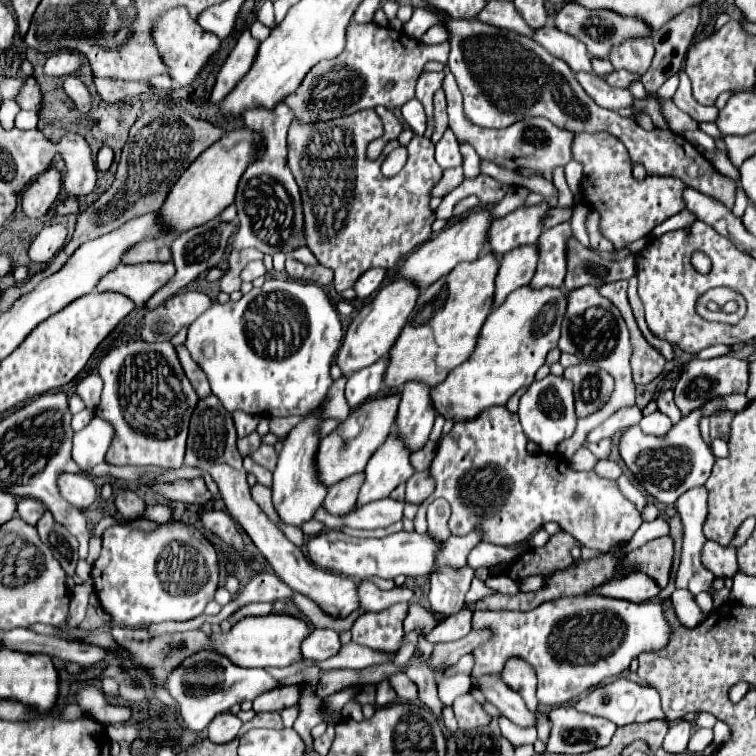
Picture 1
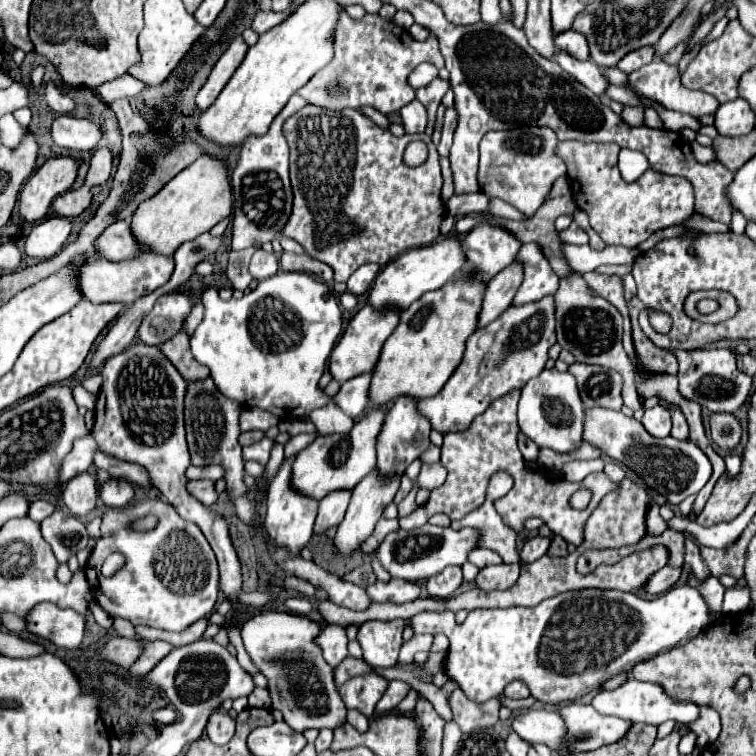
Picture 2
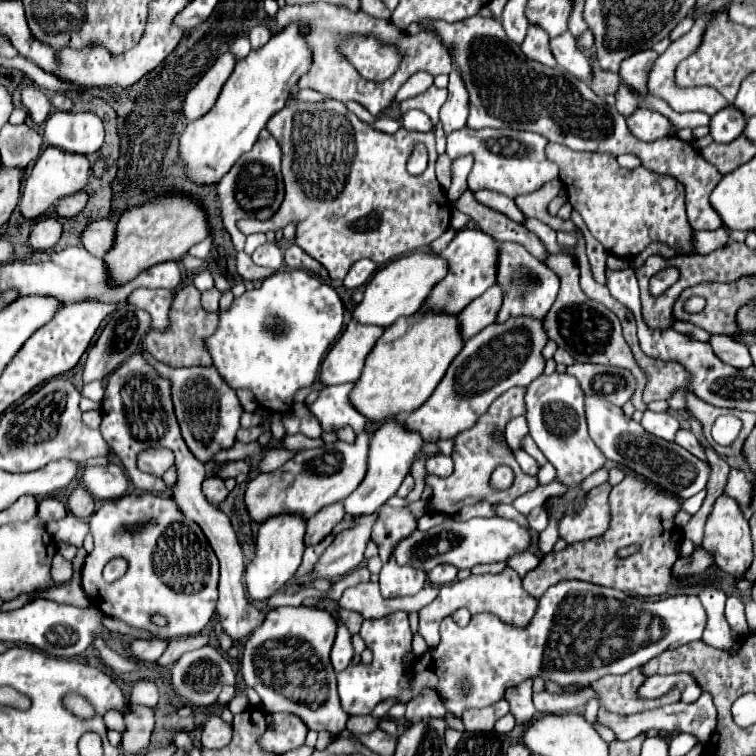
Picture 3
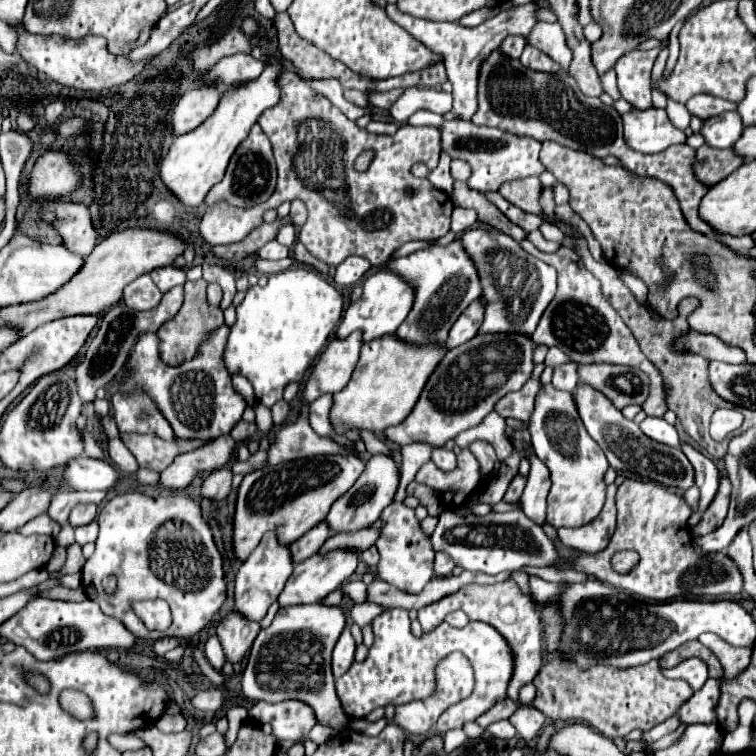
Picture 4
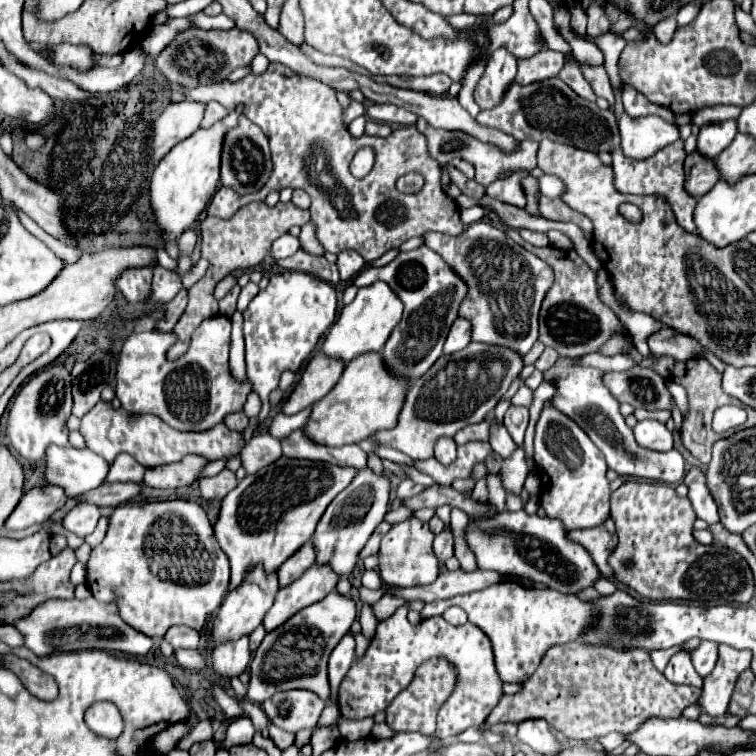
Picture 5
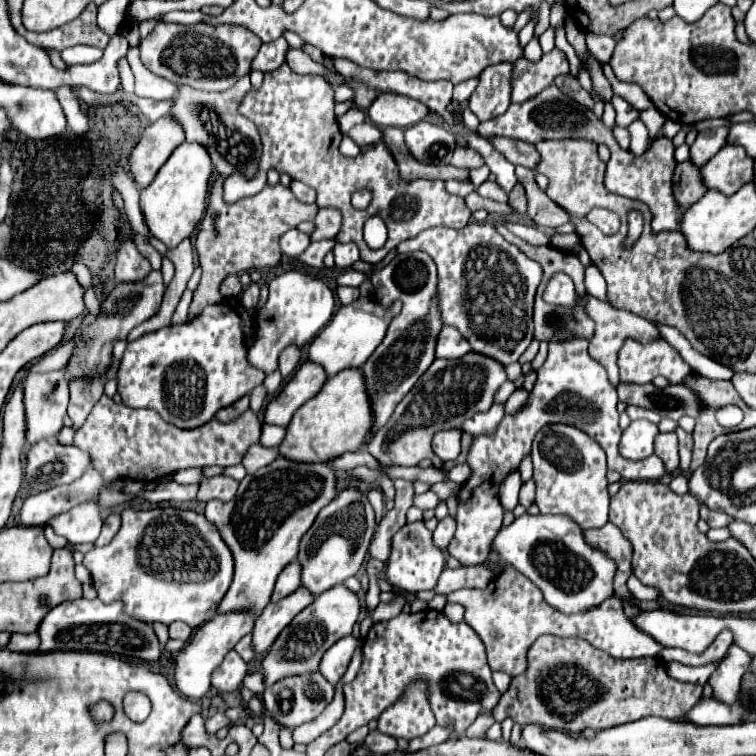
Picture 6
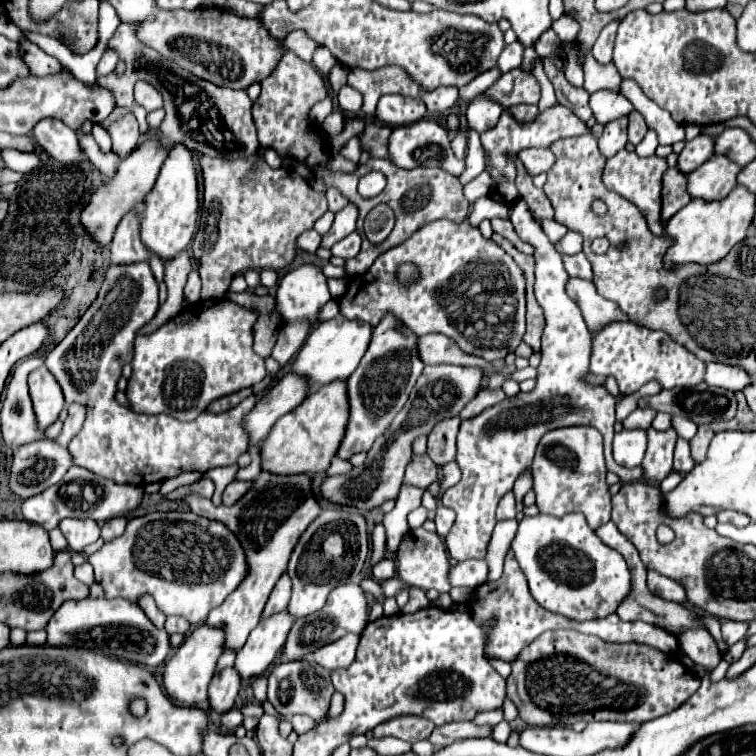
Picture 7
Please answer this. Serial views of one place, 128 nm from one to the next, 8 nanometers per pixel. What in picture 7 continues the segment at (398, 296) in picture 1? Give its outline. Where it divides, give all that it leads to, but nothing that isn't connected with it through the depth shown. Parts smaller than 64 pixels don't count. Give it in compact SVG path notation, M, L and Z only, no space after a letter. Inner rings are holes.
M290 372L284 378L280 378L278 384L260 398L256 408L248 414L248 420L244 420L244 428L248 428L248 434L252 434L252 446L264 440L266 434L272 430L272 426L278 422L278 418L292 412L306 396L308 396L306 376Z

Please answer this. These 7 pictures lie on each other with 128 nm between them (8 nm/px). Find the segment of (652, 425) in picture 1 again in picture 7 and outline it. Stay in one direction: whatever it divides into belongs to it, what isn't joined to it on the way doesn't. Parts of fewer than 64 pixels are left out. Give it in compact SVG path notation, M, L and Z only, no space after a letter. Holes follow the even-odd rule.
M634 428L634 430L622 430L614 436L614 460L620 466L634 468L642 464L646 452L646 430Z

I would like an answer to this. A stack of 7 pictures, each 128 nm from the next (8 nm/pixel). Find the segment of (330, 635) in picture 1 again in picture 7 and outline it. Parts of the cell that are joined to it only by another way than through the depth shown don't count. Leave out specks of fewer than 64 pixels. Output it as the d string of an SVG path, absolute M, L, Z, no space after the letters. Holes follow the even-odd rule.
M348 634L324 648L318 648L312 658L326 670L338 670L338 668L348 668L354 658L356 658L356 648L358 648L358 634Z

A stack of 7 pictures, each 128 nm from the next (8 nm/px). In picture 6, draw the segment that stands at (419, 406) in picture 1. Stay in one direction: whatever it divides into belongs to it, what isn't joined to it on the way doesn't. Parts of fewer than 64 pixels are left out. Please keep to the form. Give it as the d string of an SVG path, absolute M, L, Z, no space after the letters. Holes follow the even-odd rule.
M352 486L342 490L336 500L332 500L332 504L320 510L320 516L300 542L298 560L302 564L302 584L312 594L322 594L328 588L354 576L366 560L374 530L376 520L370 500L360 492L360 488Z

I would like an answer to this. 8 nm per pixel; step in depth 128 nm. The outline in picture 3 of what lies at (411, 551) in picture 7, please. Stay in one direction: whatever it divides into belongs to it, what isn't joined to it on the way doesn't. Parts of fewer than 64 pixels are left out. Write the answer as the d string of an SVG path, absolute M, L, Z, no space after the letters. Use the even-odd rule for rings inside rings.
M384 504L372 528L372 540L378 544L380 556L392 556L392 544L408 536L408 532L414 532L414 528L416 516L412 516L408 508L390 508L388 504ZM396 560L384 562L380 570L380 592L384 598L412 596L426 584L426 574L408 566L398 566Z

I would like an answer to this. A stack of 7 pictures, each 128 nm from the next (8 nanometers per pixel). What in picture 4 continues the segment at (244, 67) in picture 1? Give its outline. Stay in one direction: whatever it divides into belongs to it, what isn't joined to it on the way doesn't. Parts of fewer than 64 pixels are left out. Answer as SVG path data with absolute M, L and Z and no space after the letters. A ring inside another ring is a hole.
M208 82L182 94L172 112L172 134L180 136L200 126L216 110L220 102L218 94L220 92L216 82Z

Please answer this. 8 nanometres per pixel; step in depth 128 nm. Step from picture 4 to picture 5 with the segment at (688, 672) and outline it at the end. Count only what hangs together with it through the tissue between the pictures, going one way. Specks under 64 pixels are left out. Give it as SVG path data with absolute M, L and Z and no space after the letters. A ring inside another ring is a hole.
M702 642L692 652L692 664L702 678L706 678L712 672L716 658L718 658L718 644L712 644L712 642ZM670 648L670 650L656 650L656 652L650 652L652 662L654 662L654 666L658 668L658 672L664 672L664 668L666 668L670 656L672 656L674 652L678 652L678 650L680 650L680 648Z

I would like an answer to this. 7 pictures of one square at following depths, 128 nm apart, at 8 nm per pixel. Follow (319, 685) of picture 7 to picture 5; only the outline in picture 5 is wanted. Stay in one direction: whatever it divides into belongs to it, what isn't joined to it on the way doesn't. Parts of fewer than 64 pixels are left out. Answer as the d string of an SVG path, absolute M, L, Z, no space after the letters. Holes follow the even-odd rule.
M304 690L278 692L262 704L270 722L292 734L304 728L314 728L324 706L326 704L318 696Z

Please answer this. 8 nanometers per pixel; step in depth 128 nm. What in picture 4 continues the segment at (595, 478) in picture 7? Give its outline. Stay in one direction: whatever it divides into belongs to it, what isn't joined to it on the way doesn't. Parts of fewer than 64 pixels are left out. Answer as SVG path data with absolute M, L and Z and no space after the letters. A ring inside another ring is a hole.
M544 384L536 396L528 430L532 434L532 446L536 456L548 466L552 474L546 522L554 528L576 528L594 520L600 514L606 498L604 472L608 470L608 460L602 448L586 432L578 416L574 394L558 390L552 384Z

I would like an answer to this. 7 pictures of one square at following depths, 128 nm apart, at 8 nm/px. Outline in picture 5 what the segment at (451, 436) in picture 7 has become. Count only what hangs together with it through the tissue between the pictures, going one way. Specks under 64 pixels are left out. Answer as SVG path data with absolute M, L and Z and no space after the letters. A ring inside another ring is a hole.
M444 438L444 440L438 440L436 446L434 446L434 458L440 462L440 464L452 464L456 460L456 444L452 438Z

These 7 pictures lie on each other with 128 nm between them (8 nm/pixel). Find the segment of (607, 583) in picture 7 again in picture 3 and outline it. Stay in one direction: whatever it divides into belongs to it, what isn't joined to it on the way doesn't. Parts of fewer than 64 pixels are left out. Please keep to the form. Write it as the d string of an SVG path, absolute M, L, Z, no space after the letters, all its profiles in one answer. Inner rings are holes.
M446 518L440 526L428 532L414 530L408 538L402 538L394 548L394 558L400 566L412 566L416 570L432 570L438 564L452 564L458 570L472 568L474 564L486 564L496 560L506 560L508 556L526 550L530 544L530 532L518 526L514 520L506 518L472 518L458 522L456 518Z

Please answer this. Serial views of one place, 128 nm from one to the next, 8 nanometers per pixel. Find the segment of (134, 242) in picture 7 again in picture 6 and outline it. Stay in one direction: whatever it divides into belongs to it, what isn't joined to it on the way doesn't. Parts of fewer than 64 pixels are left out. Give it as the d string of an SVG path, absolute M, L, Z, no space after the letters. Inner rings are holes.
M132 238L126 240L118 250L116 262L116 282L142 282L150 274L150 264L140 256Z

